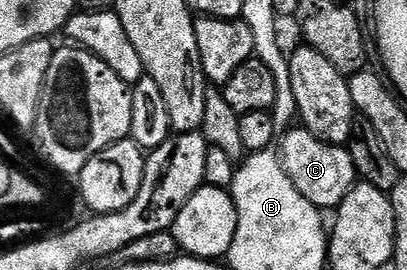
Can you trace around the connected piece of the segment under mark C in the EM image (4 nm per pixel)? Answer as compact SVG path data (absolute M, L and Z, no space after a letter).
M296 126L292 132L284 134L283 141L280 142L279 148L277 147L277 155L285 174L291 179L295 189L314 208L320 210L338 209L345 194L349 194L349 190L357 183L353 160L346 147L318 140L313 133L302 126Z

